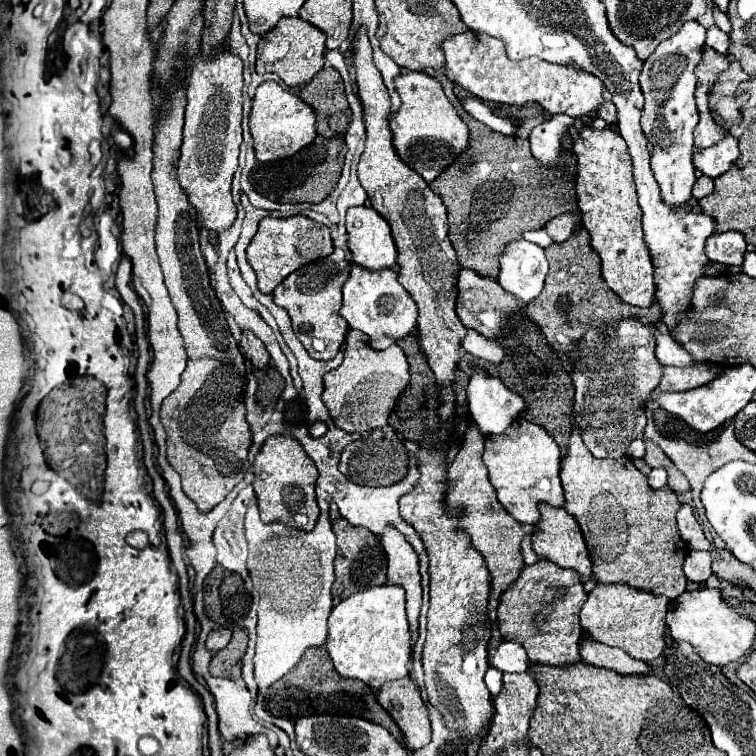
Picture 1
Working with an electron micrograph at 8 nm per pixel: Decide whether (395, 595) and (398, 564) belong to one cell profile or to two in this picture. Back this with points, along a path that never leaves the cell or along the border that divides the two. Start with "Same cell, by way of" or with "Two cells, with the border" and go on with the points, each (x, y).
Two cells, with the border (386, 583), (401, 586), (401, 588), (405, 589), (406, 613), (408, 616), (408, 623), (410, 624), (411, 644), (413, 646)

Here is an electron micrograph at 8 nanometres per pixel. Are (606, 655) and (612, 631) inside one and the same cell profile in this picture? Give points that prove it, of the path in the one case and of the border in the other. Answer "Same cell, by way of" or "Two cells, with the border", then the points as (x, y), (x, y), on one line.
Two cells, with the border (586, 635), (594, 638), (597, 642), (621, 648), (621, 650), (625, 650), (629, 656), (637, 658), (637, 660), (650, 663)

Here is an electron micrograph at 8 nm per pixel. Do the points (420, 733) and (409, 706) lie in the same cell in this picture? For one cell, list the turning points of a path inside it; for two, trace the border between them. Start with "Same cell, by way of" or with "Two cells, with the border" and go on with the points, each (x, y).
Same cell, by way of (407, 721)

